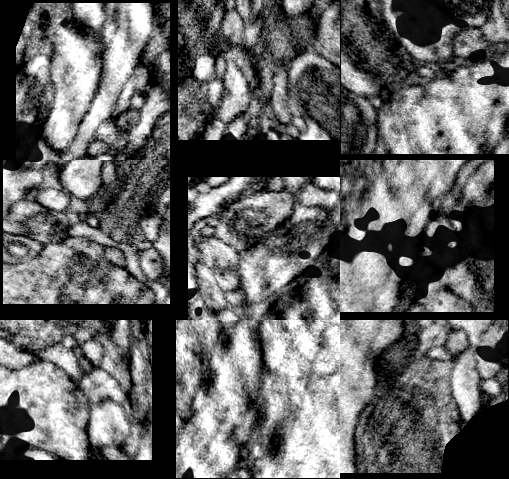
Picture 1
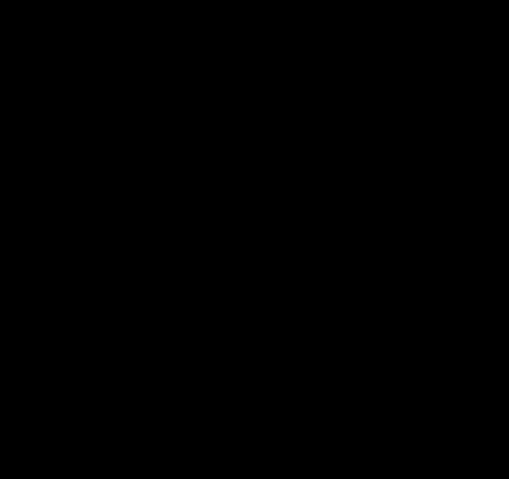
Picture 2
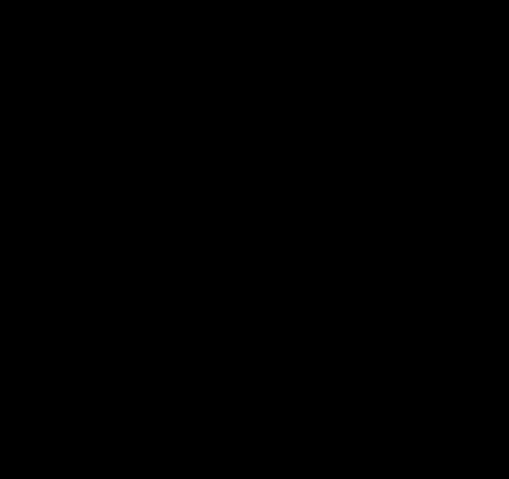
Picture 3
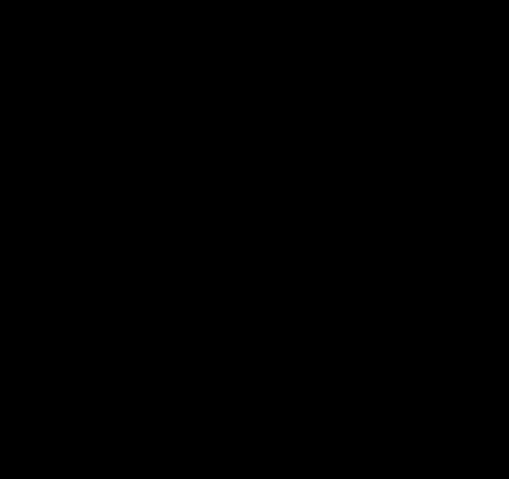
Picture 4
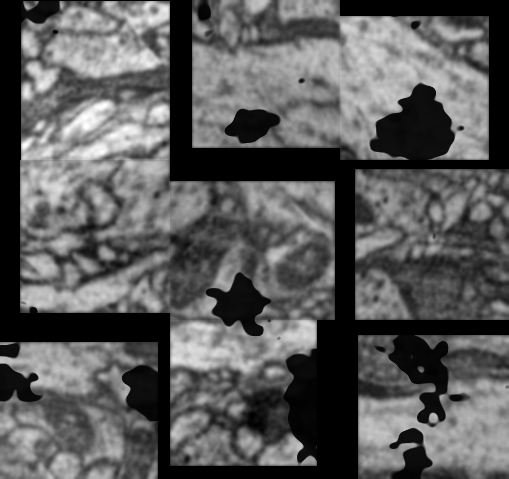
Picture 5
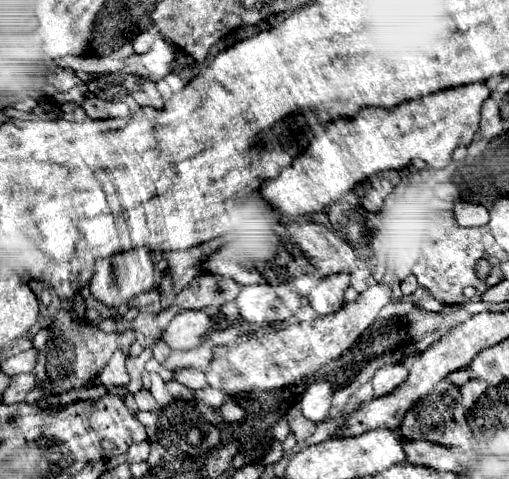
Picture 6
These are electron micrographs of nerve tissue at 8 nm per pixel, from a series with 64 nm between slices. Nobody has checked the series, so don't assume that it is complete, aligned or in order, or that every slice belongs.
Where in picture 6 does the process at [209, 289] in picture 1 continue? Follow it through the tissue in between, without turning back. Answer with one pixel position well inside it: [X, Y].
[328, 297]

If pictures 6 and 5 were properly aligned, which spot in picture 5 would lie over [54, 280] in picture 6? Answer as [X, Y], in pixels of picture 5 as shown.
[245, 207]

